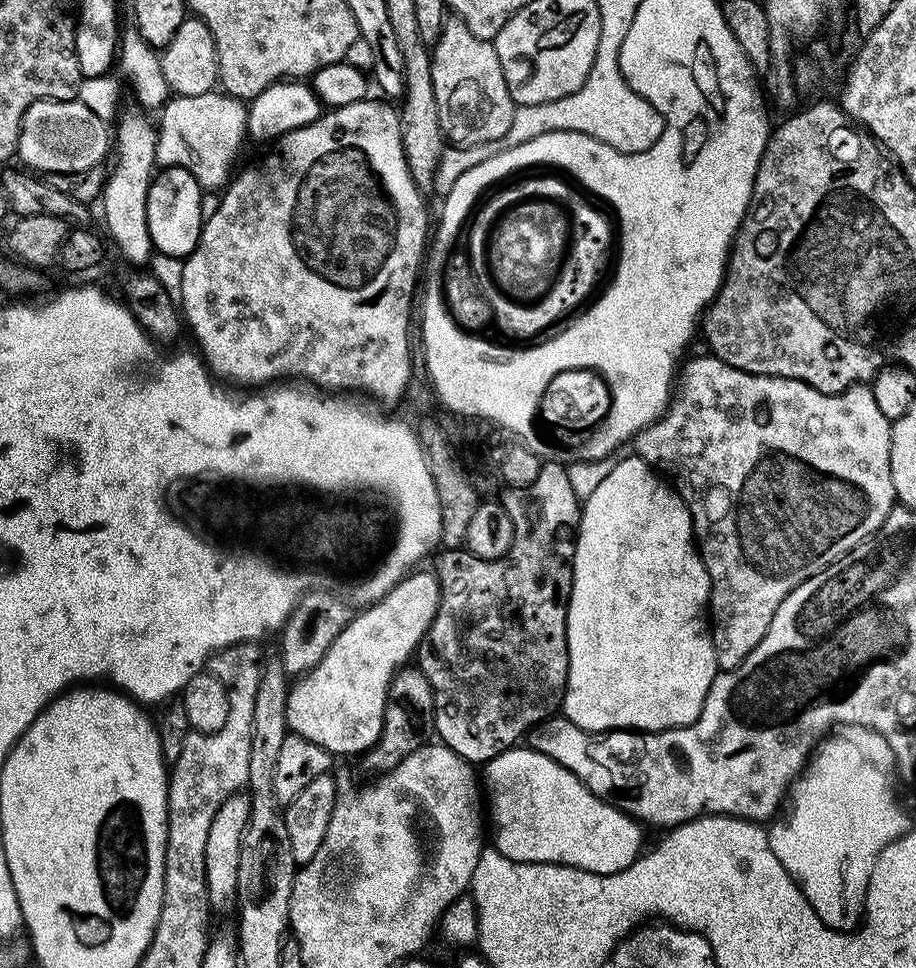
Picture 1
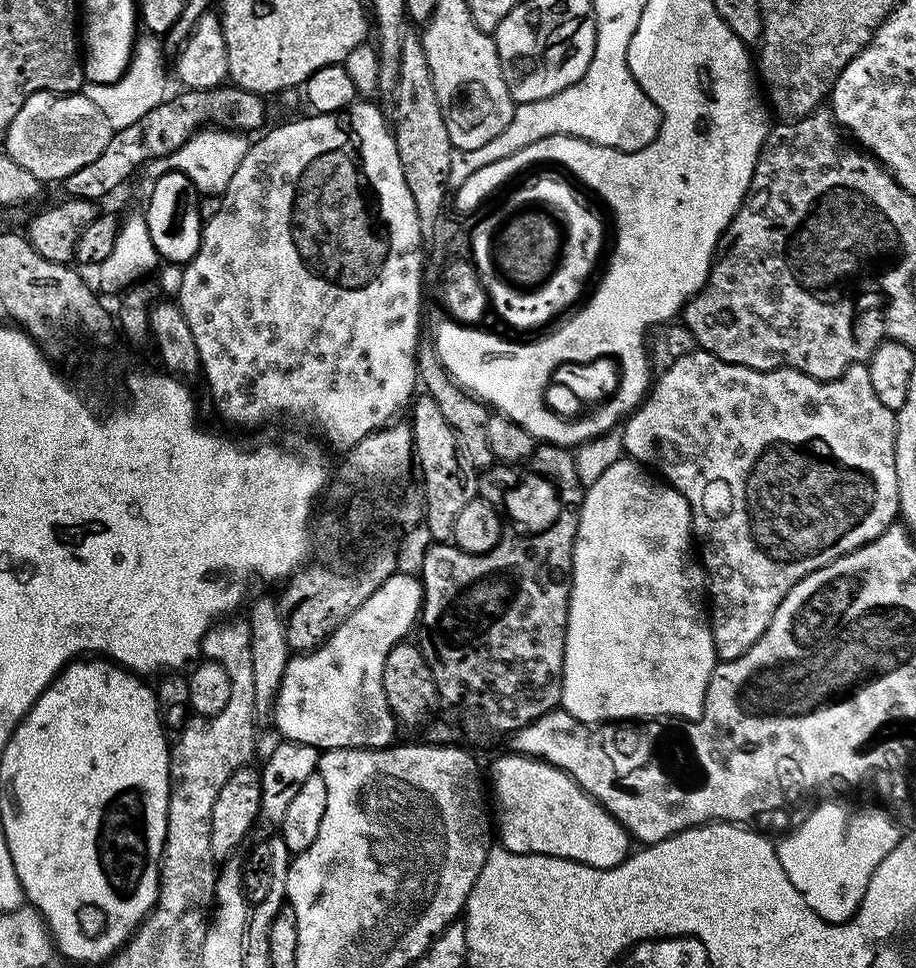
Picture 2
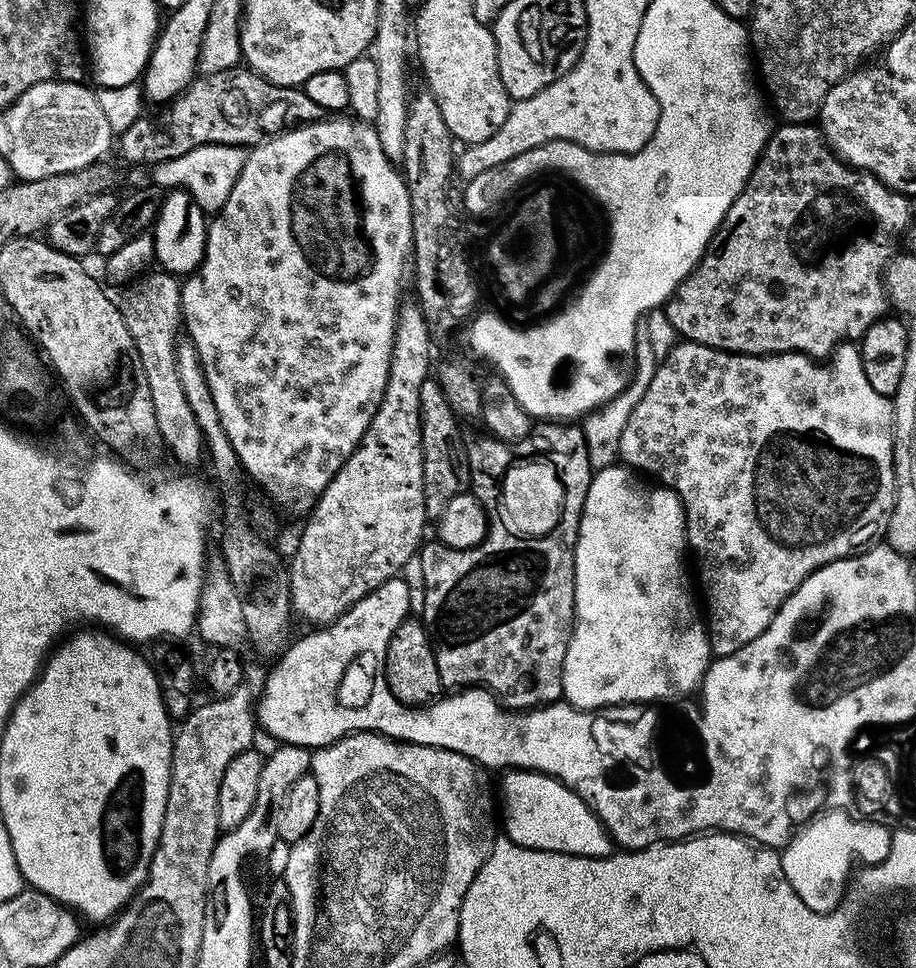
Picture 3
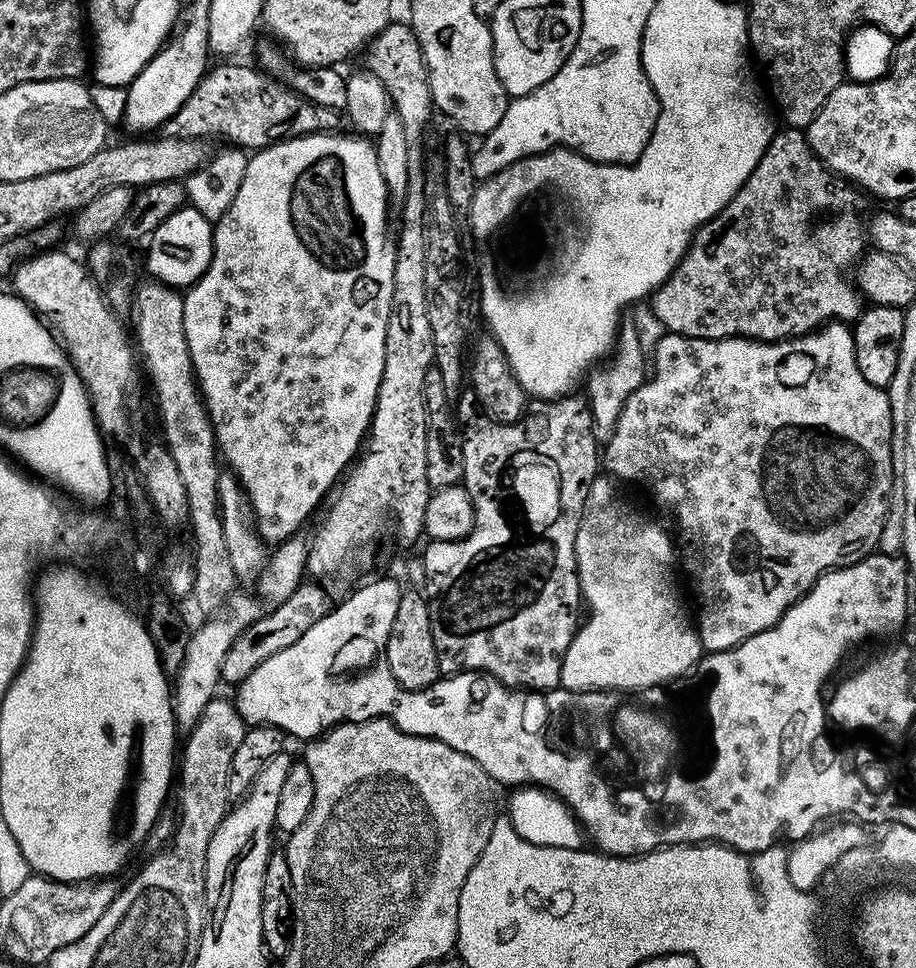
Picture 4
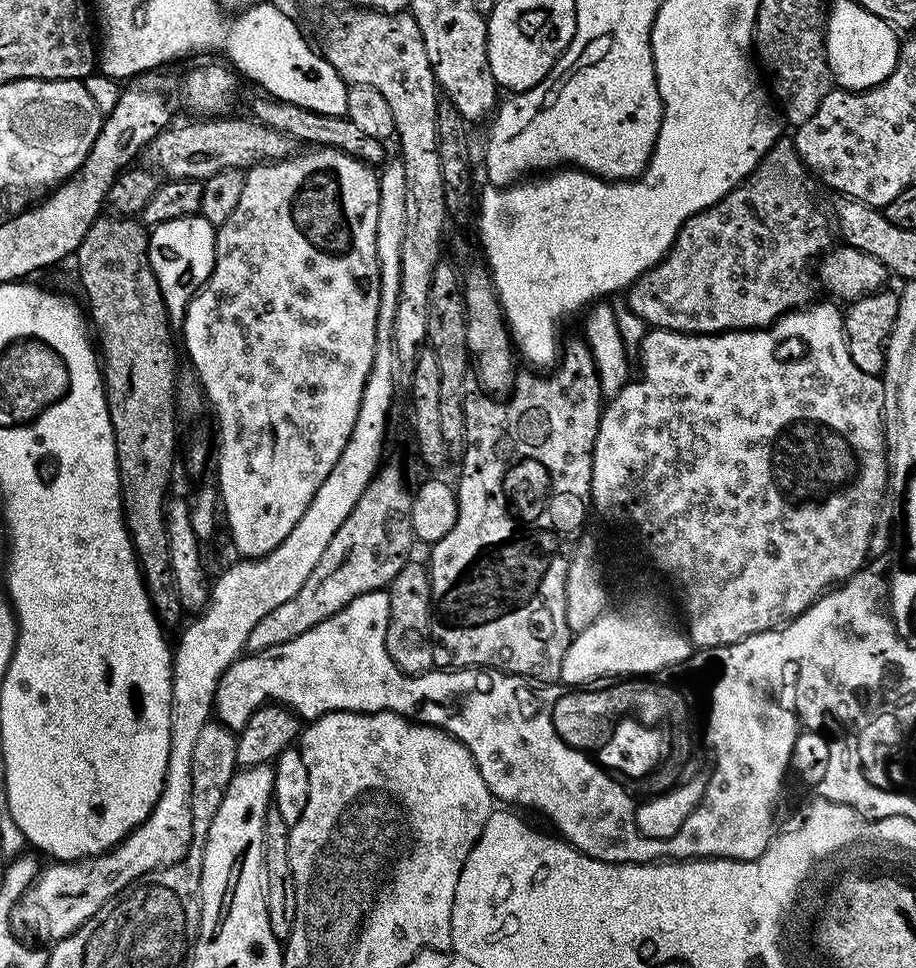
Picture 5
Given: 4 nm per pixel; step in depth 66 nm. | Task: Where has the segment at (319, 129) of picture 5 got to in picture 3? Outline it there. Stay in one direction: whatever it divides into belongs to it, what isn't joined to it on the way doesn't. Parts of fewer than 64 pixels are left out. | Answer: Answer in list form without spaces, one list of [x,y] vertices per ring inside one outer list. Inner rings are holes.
[[[237,66],[221,72],[197,75],[196,79],[171,101],[157,116],[141,114],[126,131],[119,133],[118,148],[128,164],[155,166],[163,160],[173,160],[198,146],[207,144],[229,144],[235,148],[263,144],[265,140],[280,135],[285,129],[300,128],[304,124],[317,124],[325,119],[326,110],[306,94],[303,87],[279,88],[277,84],[264,80],[257,72]]]

